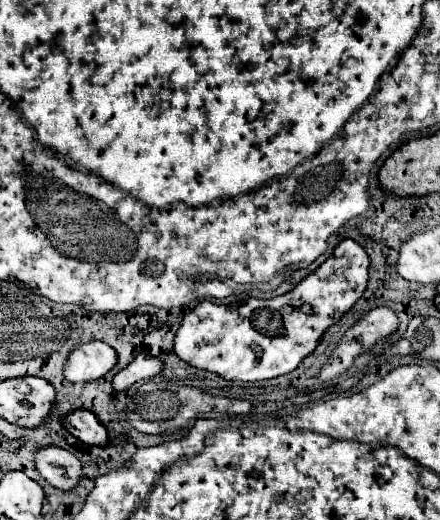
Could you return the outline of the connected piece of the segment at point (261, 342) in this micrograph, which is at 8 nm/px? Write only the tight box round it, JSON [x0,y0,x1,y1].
[174,239,370,381]

